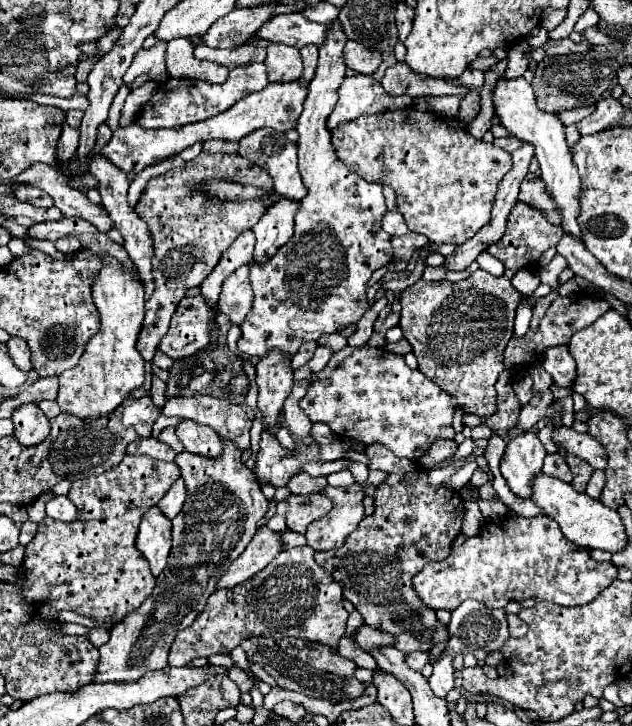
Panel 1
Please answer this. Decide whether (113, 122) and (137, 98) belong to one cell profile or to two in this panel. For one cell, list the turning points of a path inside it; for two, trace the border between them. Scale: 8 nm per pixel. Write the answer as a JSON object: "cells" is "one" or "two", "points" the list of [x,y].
{"cells":"two","points":[[120,126],[120,116],[122,116],[122,108],[124,107],[124,102],[126,102],[126,98],[128,97],[128,94],[130,94],[131,90]]}

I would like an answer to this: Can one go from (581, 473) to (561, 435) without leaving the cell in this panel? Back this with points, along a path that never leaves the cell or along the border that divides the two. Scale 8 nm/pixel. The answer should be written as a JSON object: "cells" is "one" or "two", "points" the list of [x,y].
{"cells":"two","points":[[567,455],[574,455],[578,458],[581,458],[582,460],[585,460],[586,462],[588,462],[588,464],[590,464],[590,466],[593,469]]}

